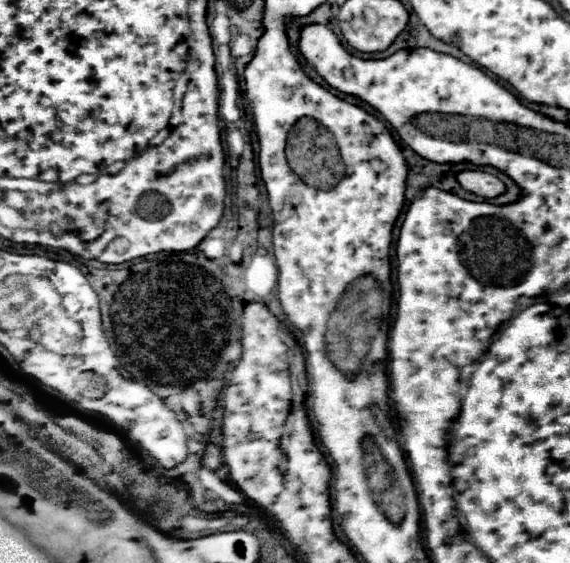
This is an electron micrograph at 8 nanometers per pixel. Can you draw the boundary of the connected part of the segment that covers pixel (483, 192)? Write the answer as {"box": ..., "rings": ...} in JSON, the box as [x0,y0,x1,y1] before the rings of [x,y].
{"box":[457,170,507,198],"rings":[[[481,170],[459,172],[457,180],[465,190],[469,190],[469,192],[481,196],[481,198],[495,198],[495,196],[501,196],[507,190],[497,176],[481,172]]]}

